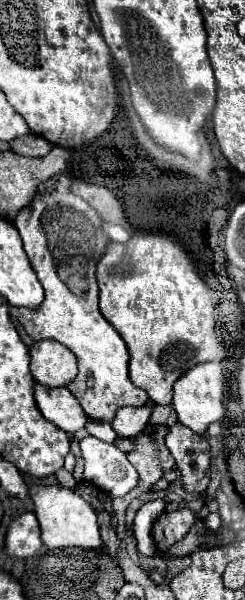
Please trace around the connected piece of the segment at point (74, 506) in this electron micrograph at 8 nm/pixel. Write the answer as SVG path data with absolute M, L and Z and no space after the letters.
M34 486L32 488L32 502L34 512L42 528L42 542L48 548L68 548L68 546L80 546L84 550L102 550L102 538L100 538L100 524L96 518L96 512L92 506L78 496L74 490L64 486Z

